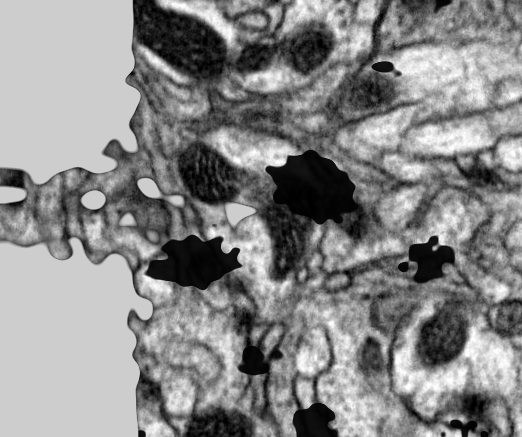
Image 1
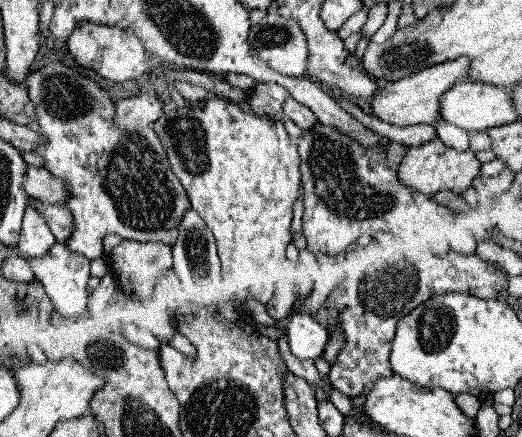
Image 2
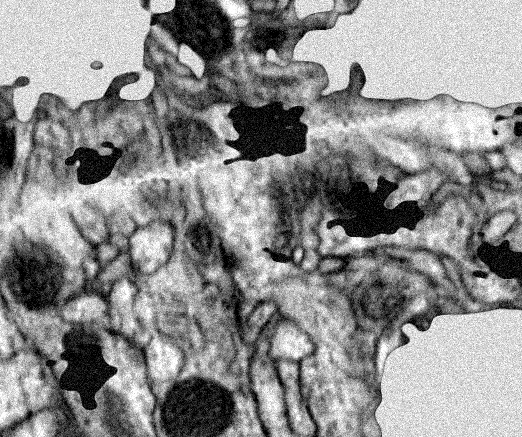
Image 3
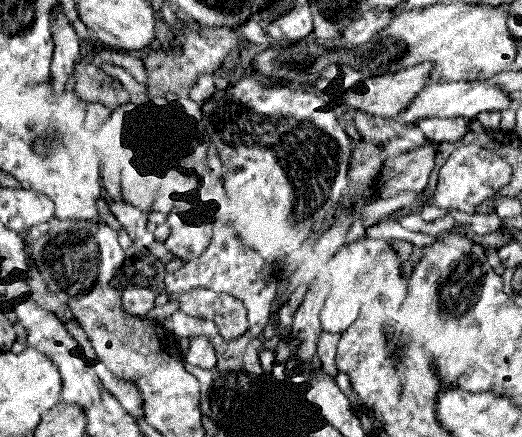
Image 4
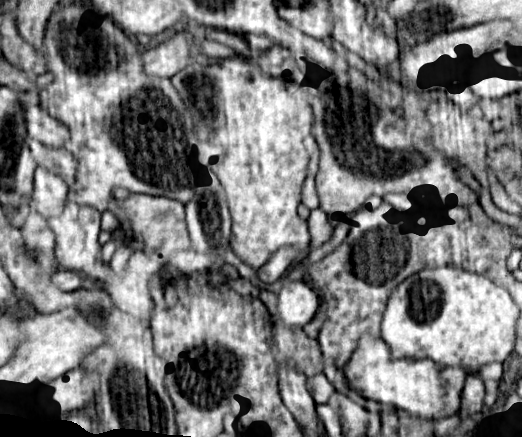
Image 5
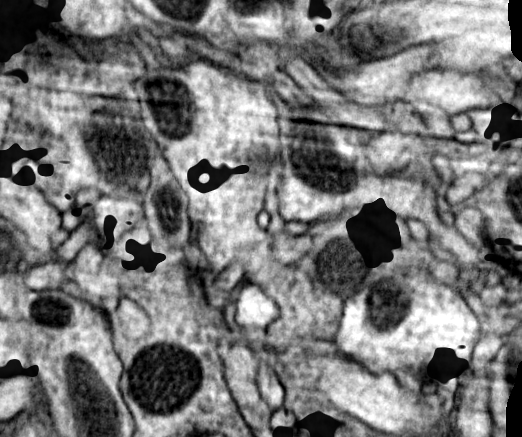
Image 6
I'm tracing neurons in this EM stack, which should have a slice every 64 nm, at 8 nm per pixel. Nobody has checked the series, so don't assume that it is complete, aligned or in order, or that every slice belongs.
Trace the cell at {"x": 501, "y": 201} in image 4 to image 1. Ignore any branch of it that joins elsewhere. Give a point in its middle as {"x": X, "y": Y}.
{"x": 498, "y": 253}

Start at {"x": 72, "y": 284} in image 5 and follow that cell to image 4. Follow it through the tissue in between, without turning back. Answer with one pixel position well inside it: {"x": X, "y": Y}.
{"x": 138, "y": 301}

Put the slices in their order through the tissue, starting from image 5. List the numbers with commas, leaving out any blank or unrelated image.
5, 2, 6, 3, 1, 4

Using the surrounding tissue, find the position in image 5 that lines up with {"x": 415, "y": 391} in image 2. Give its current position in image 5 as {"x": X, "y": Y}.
{"x": 403, "y": 360}

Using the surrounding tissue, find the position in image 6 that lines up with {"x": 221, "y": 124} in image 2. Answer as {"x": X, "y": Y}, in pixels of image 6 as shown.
{"x": 202, "y": 88}

